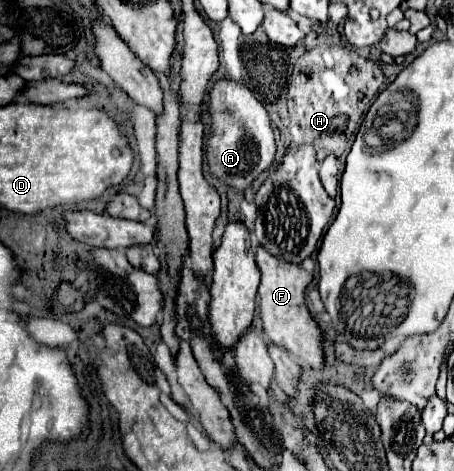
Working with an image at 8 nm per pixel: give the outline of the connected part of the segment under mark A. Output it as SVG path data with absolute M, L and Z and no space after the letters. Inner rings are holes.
M222 77L214 81L210 97L204 103L204 111L206 113L202 117L202 123L208 129L204 155L210 175L228 187L246 189L262 171L274 163L274 133L264 105L254 97L244 81Z

